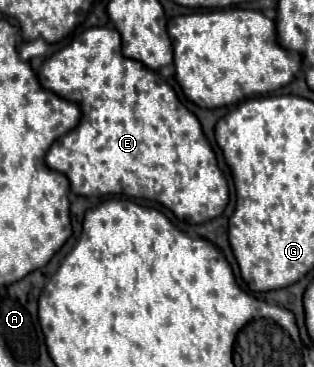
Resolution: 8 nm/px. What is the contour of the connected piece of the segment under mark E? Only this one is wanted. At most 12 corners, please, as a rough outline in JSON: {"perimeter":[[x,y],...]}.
{"perimeter":[[88,28],[44,62],[82,120],[46,164],[74,194],[194,224],[230,190],[160,74]]}

